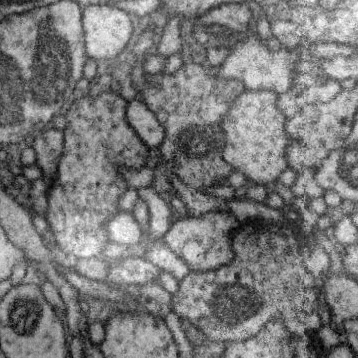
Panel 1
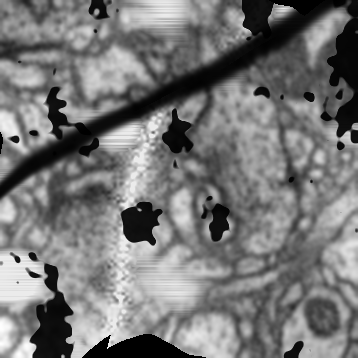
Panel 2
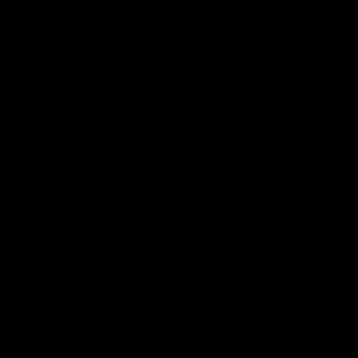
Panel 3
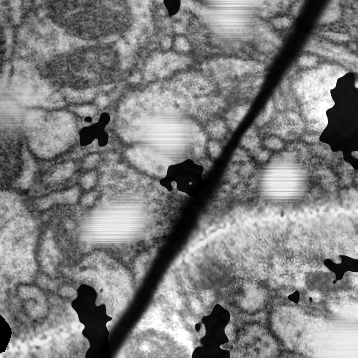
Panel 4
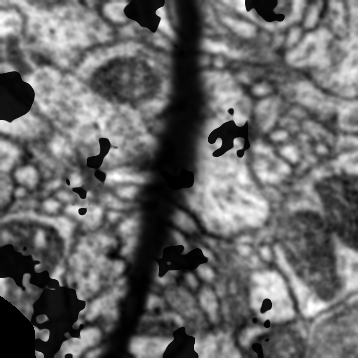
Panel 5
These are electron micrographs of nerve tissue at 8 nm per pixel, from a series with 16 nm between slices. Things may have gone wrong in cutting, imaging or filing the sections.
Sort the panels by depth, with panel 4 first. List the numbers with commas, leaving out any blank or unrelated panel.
4, 1, 2, 5

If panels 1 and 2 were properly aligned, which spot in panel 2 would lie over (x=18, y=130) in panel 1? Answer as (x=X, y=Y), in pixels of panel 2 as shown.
(x=329, y=131)

